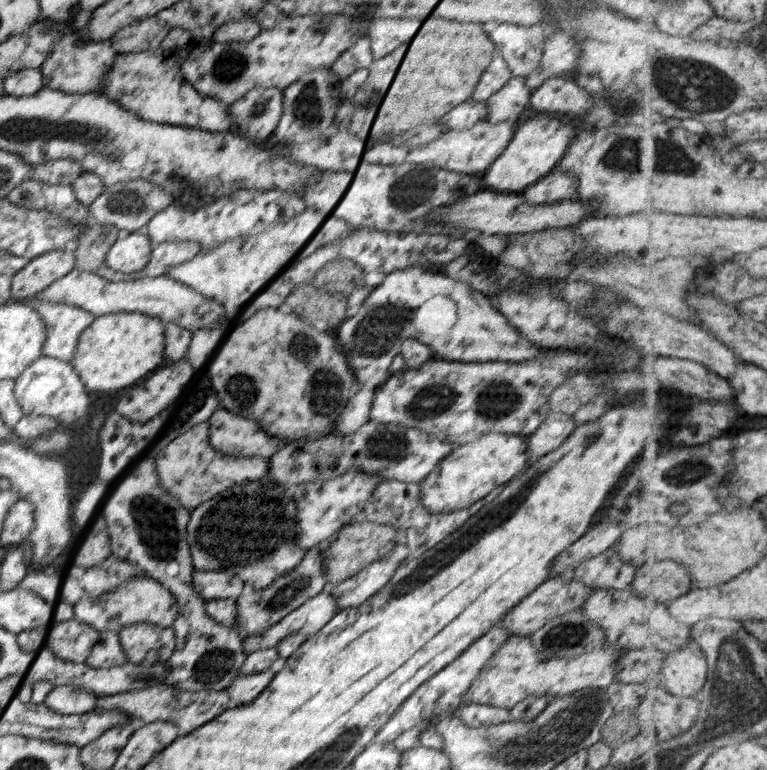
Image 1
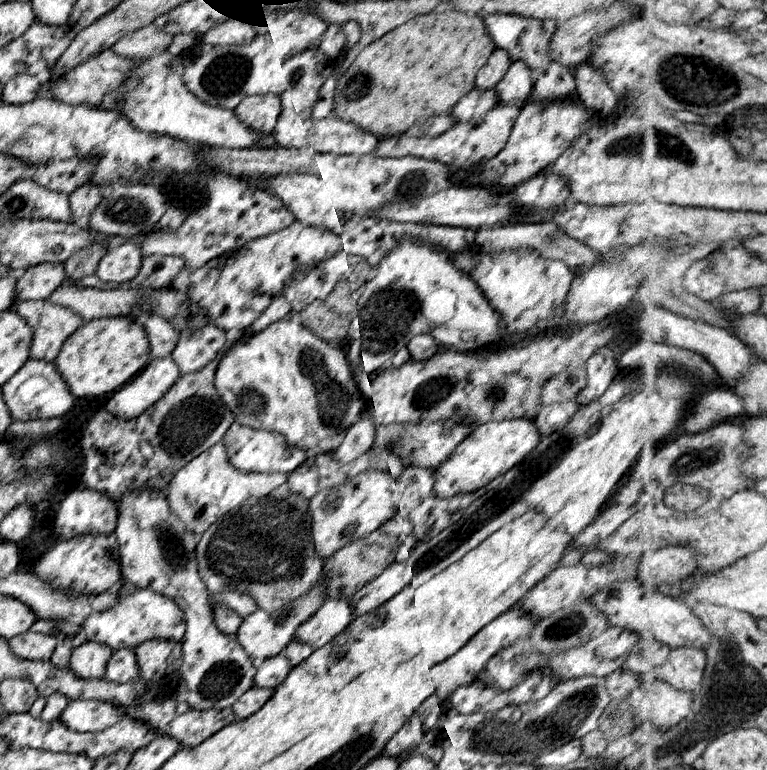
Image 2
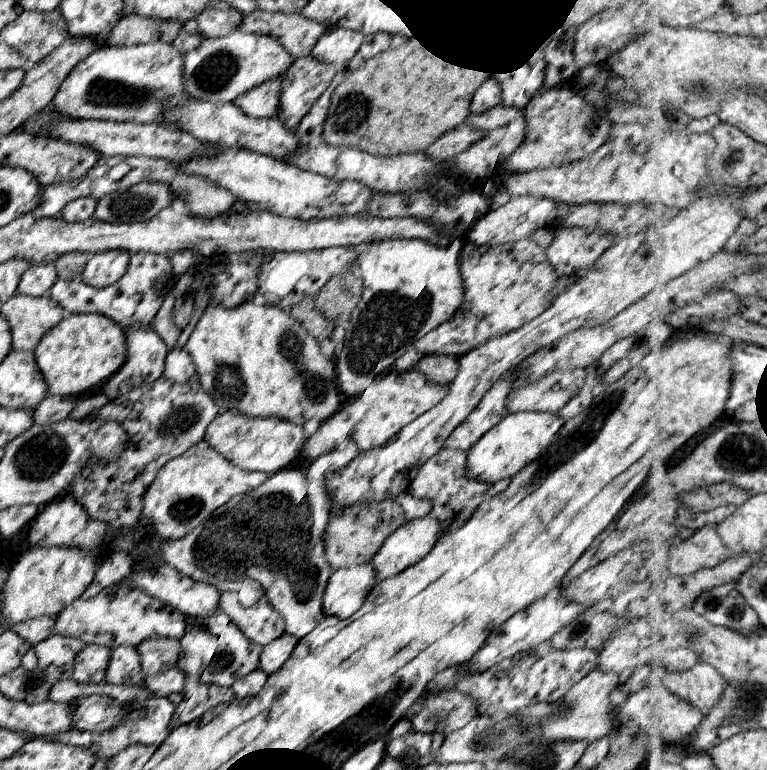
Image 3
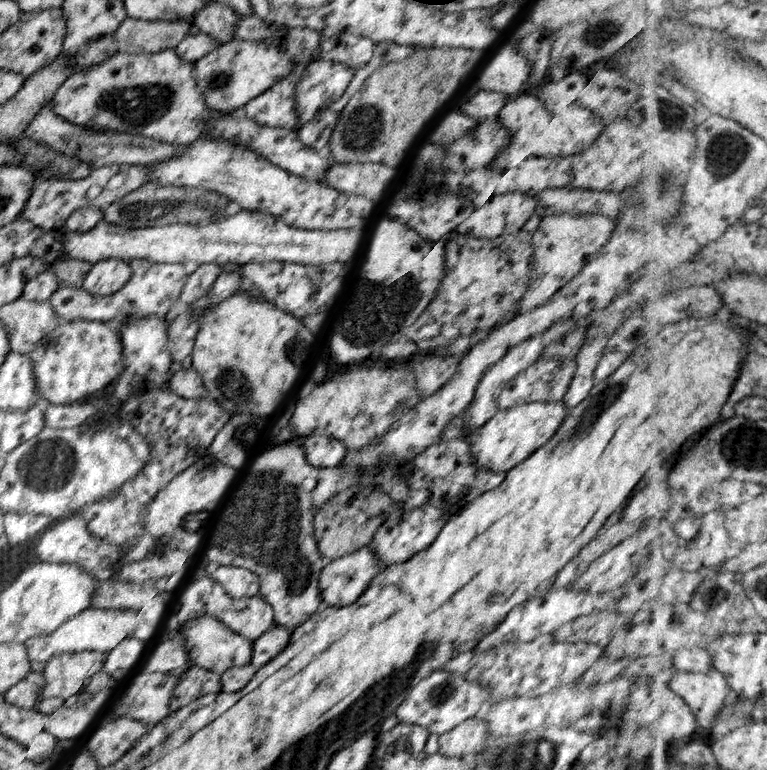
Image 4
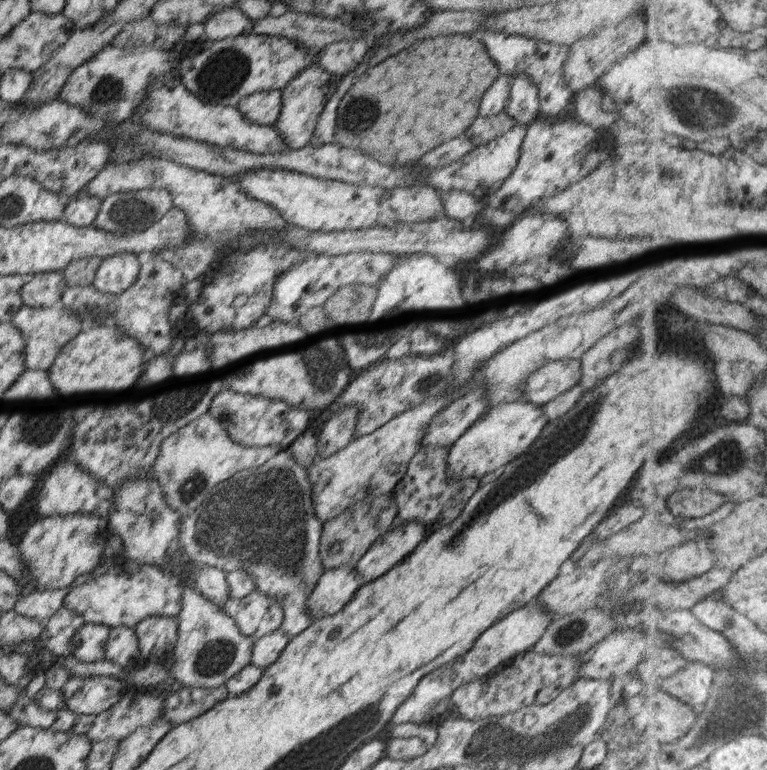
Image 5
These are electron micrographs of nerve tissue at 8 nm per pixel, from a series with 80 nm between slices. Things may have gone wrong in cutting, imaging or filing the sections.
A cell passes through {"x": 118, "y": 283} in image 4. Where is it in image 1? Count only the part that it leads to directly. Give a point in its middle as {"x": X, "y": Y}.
{"x": 129, "y": 255}

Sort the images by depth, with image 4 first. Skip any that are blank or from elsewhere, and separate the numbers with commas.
4, 3, 5, 2, 1

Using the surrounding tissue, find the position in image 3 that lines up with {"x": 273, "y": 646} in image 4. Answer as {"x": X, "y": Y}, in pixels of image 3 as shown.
{"x": 280, "y": 654}

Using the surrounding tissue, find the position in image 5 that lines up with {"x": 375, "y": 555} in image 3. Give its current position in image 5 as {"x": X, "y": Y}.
{"x": 368, "y": 549}

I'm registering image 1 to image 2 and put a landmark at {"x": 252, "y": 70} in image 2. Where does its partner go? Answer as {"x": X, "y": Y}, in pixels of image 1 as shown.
{"x": 254, "y": 61}

